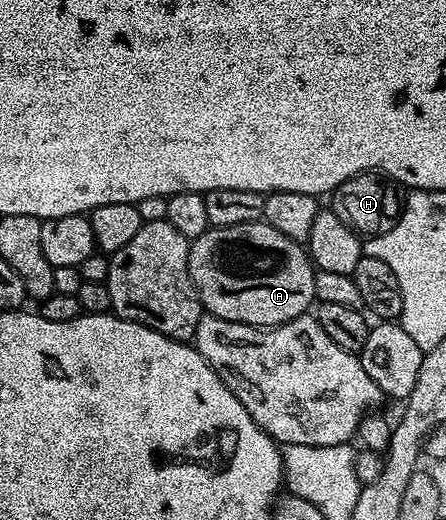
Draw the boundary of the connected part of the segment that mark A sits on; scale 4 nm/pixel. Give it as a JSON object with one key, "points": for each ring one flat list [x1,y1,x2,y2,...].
{"points":[[264,220,216,226,204,231,199,238,190,242,188,268,192,284,196,288,199,300,202,301,203,311,229,322,263,328,279,326,307,313,316,302,316,267,310,261,307,247,303,243,293,242,288,236,284,236,284,232,276,232,276,228,272,228]]}

